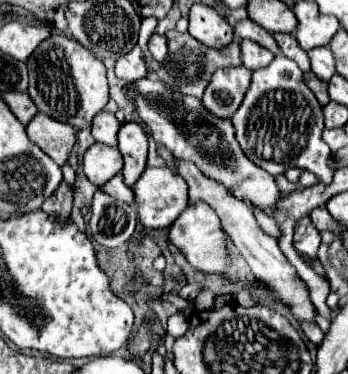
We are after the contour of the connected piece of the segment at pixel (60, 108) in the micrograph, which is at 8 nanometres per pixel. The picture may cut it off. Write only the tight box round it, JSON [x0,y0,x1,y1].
[27,34,109,128]

